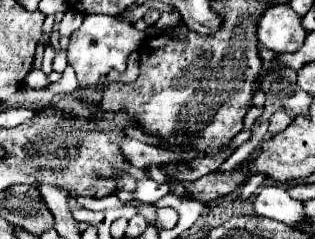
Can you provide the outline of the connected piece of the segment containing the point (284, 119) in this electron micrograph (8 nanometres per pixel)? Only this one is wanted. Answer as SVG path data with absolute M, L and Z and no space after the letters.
M284 111L274 113L270 117L270 133L280 133L282 129L286 129L290 125L290 121L292 121L292 117L288 113L284 113Z

